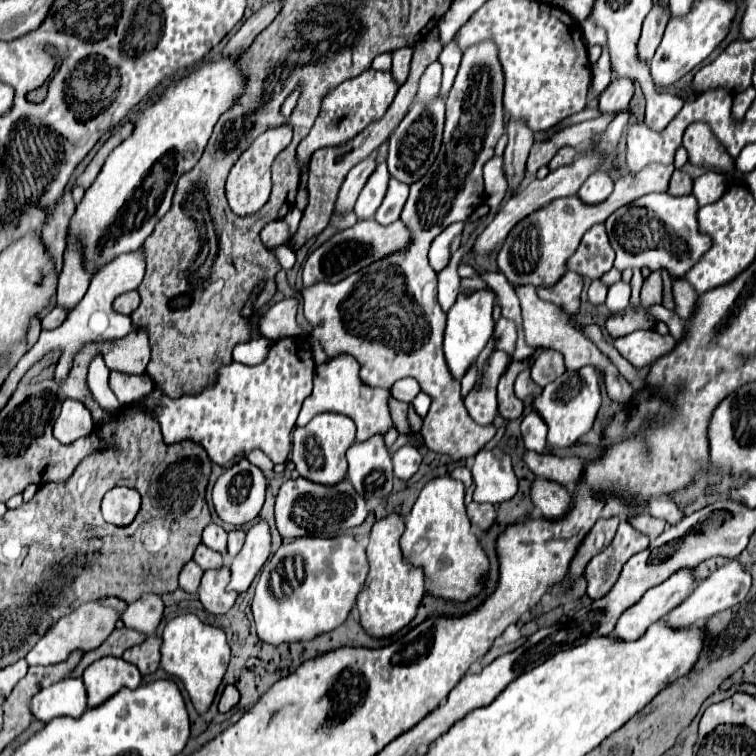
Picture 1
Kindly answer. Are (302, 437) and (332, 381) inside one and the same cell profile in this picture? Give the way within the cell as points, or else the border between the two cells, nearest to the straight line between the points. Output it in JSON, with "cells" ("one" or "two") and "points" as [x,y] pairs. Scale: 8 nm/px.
{"cells":"two","points":[[295,427],[306,426],[317,414],[334,412],[335,414],[348,416],[355,423],[356,441]]}

